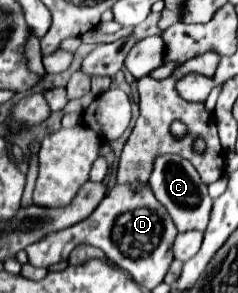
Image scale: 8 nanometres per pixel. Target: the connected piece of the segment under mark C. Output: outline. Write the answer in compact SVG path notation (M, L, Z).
M158 156L152 176L150 176L150 188L156 200L168 210L180 234L188 230L200 230L200 232L206 230L210 210L212 210L212 198L208 196L208 190L190 160L182 156Z

